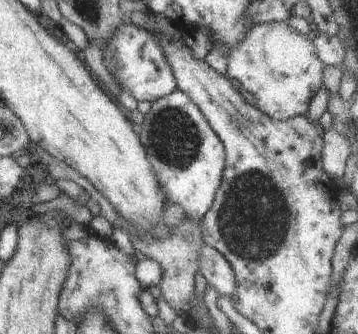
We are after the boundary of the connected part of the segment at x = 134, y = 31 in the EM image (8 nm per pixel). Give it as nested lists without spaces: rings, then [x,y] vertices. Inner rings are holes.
[[[120,24],[117,30],[111,45],[102,49],[103,61],[112,76],[123,84],[123,89],[130,91],[138,102],[148,100],[151,103],[174,92],[177,89],[175,76],[152,34],[134,24]]]

